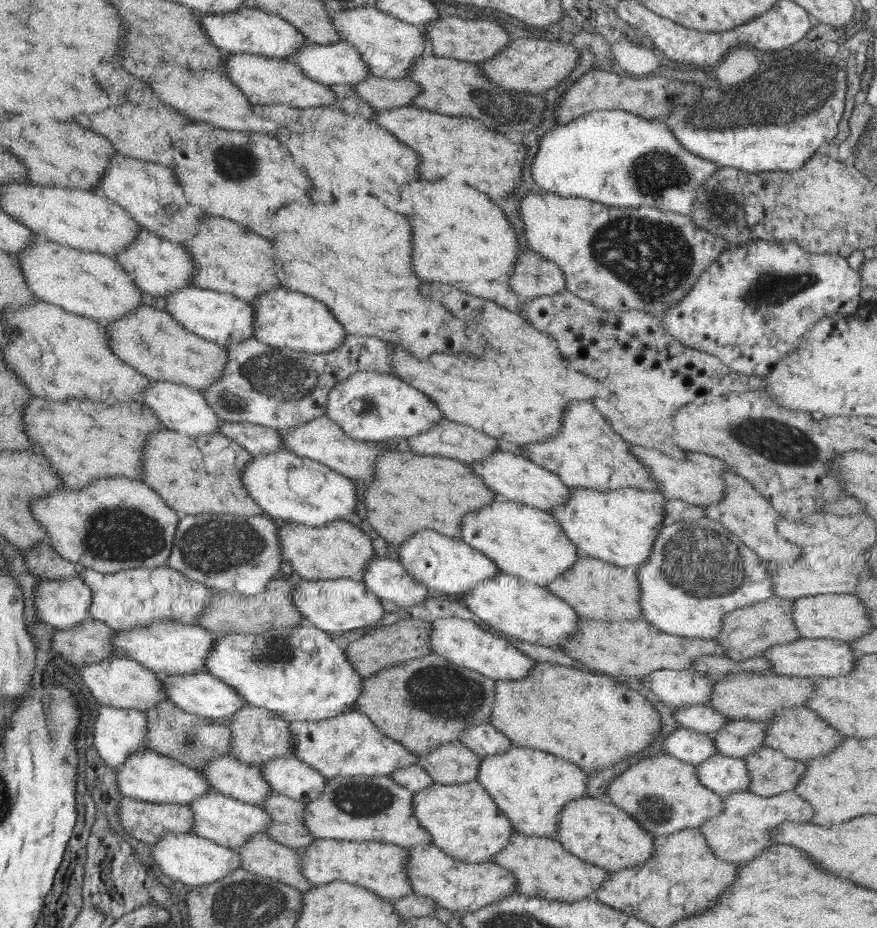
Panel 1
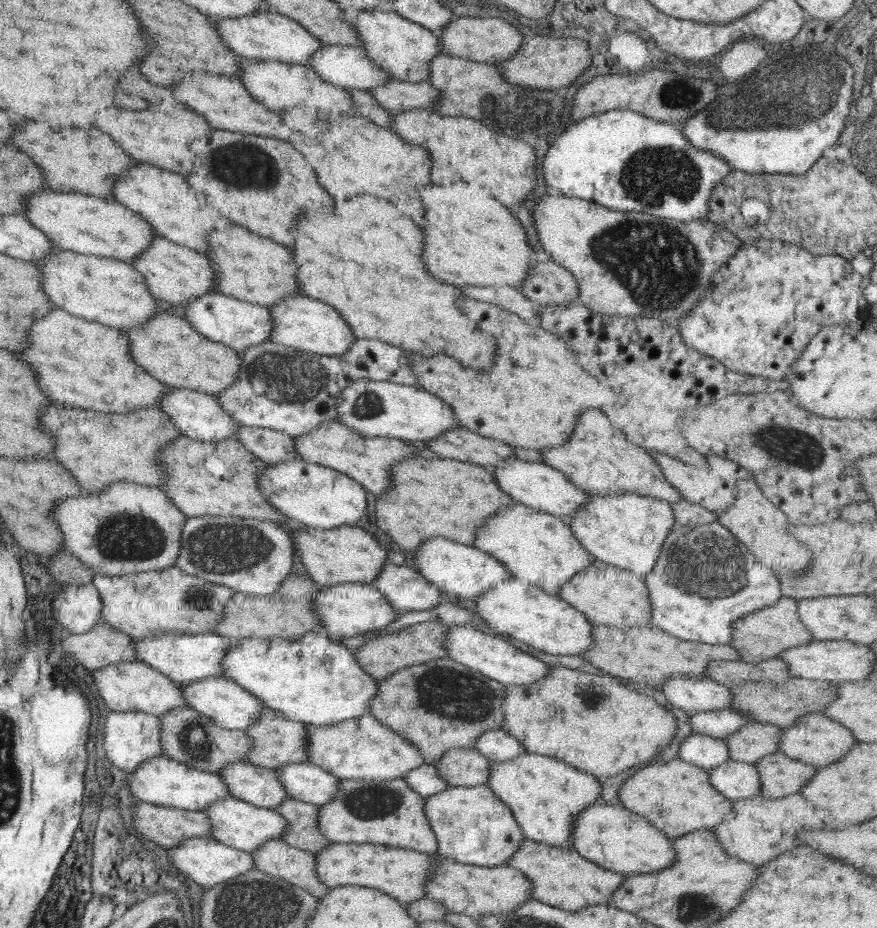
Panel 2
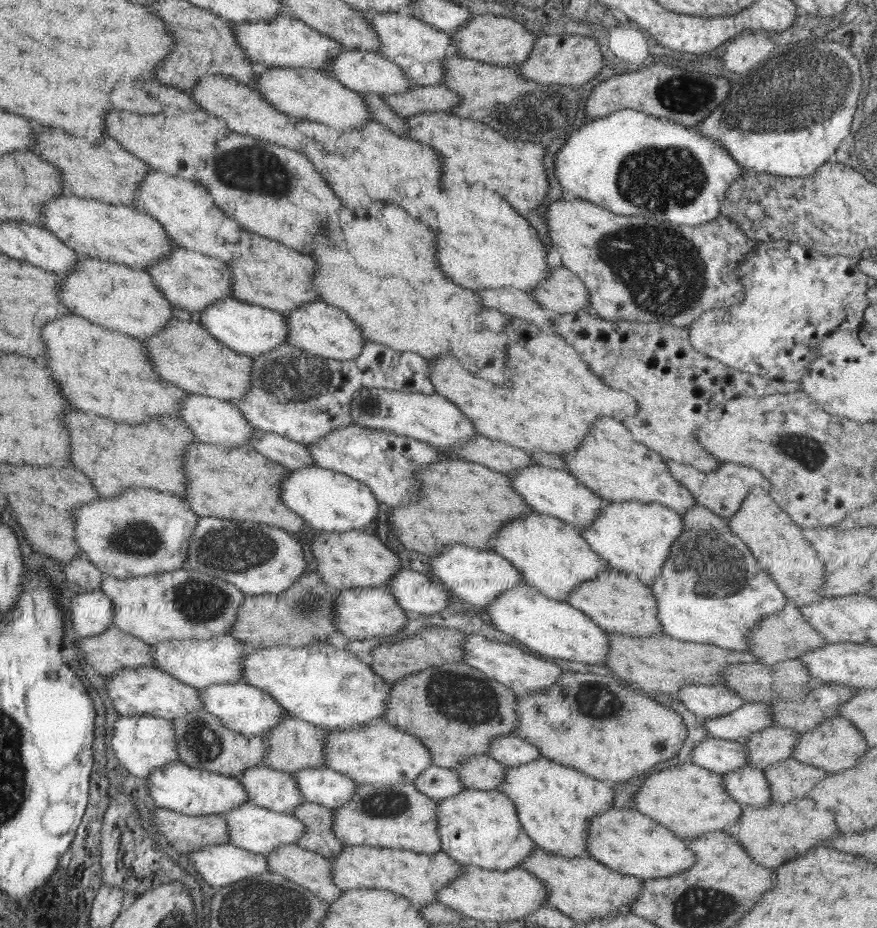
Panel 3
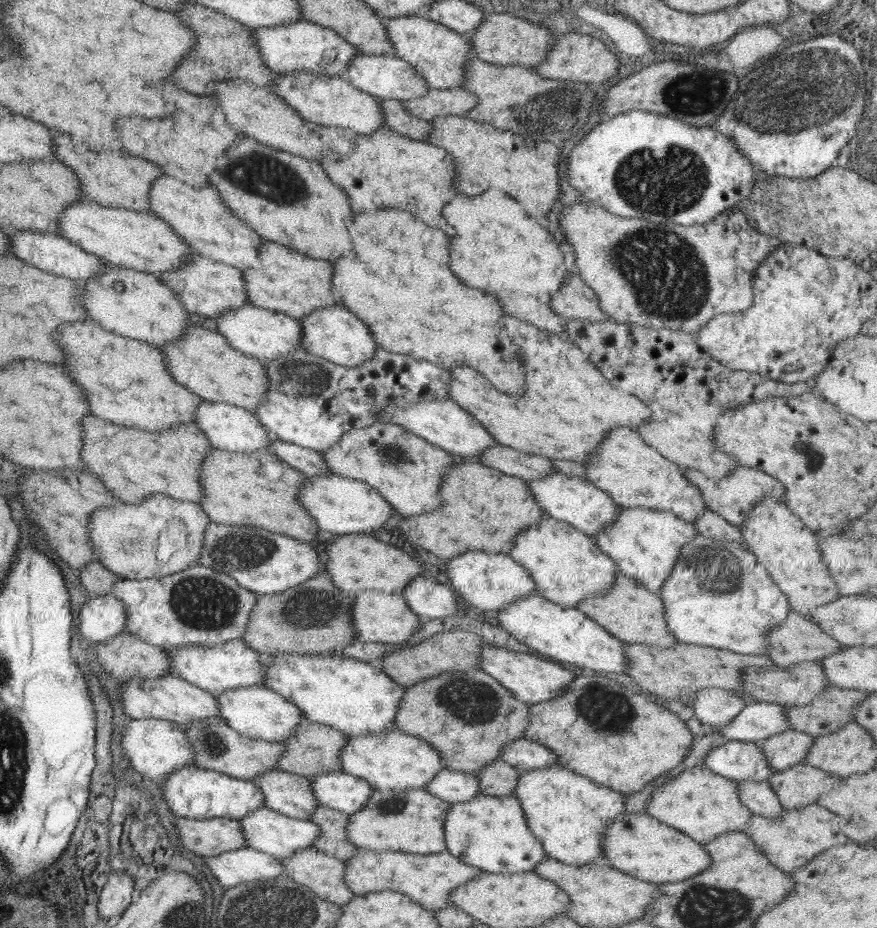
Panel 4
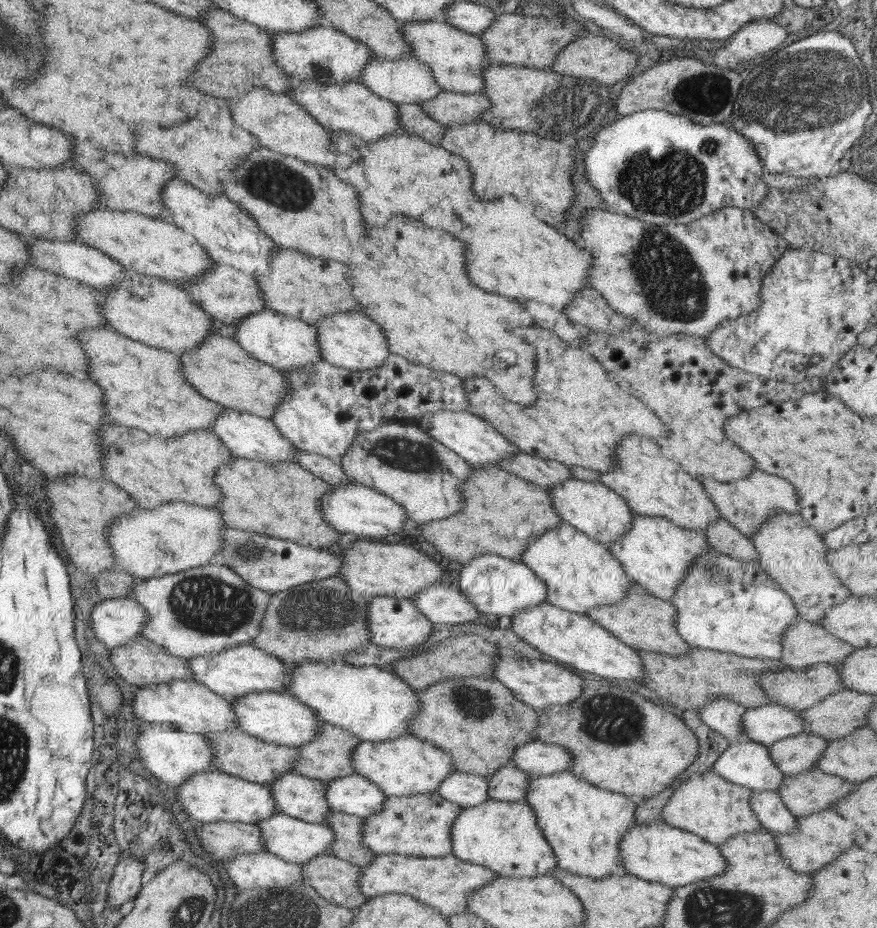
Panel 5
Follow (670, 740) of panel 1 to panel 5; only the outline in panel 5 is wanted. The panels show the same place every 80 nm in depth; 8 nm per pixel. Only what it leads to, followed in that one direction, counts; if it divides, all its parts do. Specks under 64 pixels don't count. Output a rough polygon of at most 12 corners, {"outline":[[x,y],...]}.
{"outline":[[731,741],[712,773],[778,792],[785,775],[769,747]]}

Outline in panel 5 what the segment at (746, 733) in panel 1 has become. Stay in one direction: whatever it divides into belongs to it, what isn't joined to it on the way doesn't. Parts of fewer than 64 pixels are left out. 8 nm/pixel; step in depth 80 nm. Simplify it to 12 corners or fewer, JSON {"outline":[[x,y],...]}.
{"outline":[[812,732],[769,746],[785,776],[816,768],[829,741]]}

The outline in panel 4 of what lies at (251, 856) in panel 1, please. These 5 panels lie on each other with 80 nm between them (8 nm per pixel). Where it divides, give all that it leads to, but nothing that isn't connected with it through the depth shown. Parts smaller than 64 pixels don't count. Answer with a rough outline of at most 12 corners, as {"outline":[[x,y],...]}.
{"outline":[[308,848],[281,860],[285,876],[325,901],[355,897],[347,864]]}

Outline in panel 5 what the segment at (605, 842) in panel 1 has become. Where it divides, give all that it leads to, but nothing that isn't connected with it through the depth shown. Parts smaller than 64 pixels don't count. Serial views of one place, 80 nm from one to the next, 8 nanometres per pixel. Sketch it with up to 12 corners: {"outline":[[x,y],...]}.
{"outline":[[659,819],[619,842],[623,872],[676,887],[718,876],[710,843]]}

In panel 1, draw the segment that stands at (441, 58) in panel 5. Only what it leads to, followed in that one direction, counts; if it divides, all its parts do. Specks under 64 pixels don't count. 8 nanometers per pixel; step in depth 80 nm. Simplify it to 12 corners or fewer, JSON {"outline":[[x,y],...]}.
{"outline":[[374,6],[332,13],[372,74],[404,79],[423,28]]}

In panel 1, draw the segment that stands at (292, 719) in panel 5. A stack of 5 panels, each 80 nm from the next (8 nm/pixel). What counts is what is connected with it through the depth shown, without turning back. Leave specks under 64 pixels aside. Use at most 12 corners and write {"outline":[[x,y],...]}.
{"outline":[[208,672],[160,676],[167,700],[218,727],[244,698]]}

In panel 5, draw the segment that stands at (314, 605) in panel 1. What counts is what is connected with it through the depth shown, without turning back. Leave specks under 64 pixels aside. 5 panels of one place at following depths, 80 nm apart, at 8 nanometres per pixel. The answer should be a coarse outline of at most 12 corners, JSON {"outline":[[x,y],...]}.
{"outline":[[372,597],[368,630],[386,649],[424,644],[434,630],[410,599]]}

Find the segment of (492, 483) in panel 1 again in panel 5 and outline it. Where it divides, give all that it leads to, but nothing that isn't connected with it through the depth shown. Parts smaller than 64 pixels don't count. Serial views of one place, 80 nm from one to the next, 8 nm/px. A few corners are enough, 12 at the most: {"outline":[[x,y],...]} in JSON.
{"outline":[[600,482],[546,487],[564,522],[605,546],[632,528],[626,499]]}

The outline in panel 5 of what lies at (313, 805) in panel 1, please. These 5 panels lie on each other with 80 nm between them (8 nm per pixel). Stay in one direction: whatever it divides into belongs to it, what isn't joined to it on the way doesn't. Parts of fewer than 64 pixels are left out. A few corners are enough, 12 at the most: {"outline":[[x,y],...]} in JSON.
{"outline":[[438,792],[387,796],[363,818],[375,854],[452,855],[463,807]]}

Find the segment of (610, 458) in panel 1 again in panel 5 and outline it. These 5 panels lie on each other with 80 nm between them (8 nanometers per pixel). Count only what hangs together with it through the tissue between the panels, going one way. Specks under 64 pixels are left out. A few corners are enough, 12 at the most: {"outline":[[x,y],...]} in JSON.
{"outline":[[624,438],[600,484],[635,514],[705,534],[721,518],[699,478]]}

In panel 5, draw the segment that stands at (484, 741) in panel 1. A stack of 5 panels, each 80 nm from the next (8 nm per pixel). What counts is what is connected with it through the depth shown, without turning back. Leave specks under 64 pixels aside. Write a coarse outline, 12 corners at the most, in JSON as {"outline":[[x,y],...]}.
{"outline":[[534,740],[511,764],[533,777],[571,771],[565,746]]}

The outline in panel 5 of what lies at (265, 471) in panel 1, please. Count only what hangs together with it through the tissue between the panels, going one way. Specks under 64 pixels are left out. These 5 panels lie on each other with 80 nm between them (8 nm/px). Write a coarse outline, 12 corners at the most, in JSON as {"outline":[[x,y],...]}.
{"outline":[[357,481],[333,485],[321,514],[361,539],[405,532],[407,510]]}

